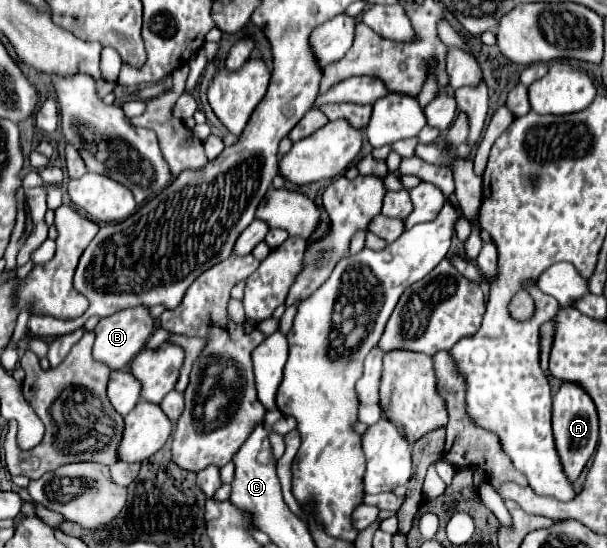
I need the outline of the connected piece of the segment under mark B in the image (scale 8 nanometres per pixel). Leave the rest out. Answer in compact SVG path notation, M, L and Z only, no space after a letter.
M123 309L123 313L105 317L95 327L97 339L93 347L93 359L99 363L105 363L109 369L123 369L141 351L151 331L153 331L153 319L149 317L149 309Z

